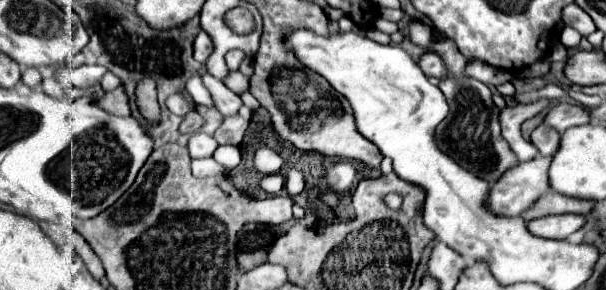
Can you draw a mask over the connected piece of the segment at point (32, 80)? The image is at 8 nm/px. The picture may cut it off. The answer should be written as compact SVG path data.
M25 68L23 74L21 74L21 82L27 84L27 86L31 86L31 88L37 88L41 84L41 78L43 78L41 72L35 70L35 68Z

